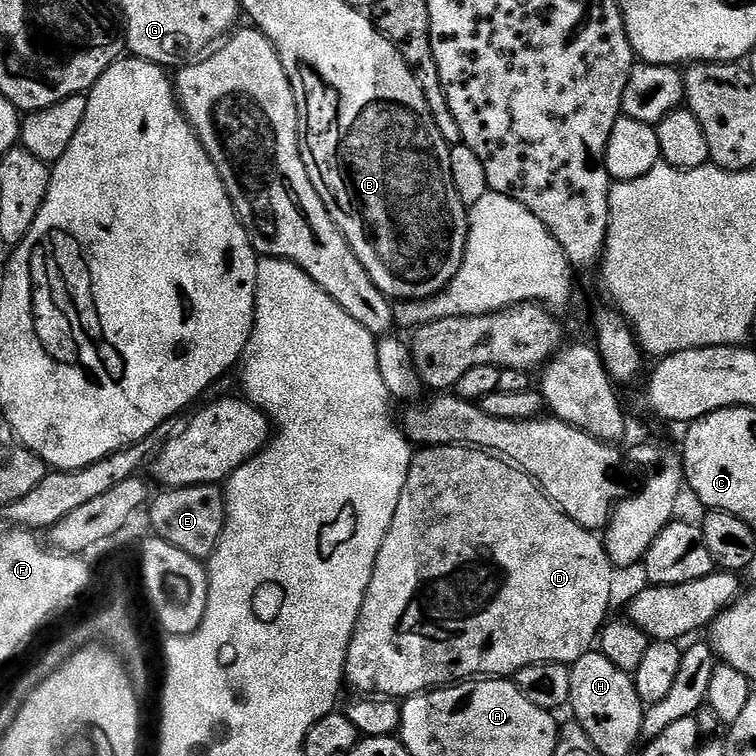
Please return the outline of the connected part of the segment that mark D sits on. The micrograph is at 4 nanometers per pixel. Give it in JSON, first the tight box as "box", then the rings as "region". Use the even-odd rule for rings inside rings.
{"box":[344,446,614,698],"region":[[[428,446],[423,450],[417,451],[413,455],[408,473],[406,474],[406,482],[402,494],[398,498],[398,506],[394,510],[394,518],[390,526],[386,538],[382,542],[382,546],[378,550],[378,558],[374,562],[374,570],[370,578],[370,584],[364,595],[360,617],[356,622],[356,629],[352,634],[352,640],[348,643],[348,653],[344,662],[344,677],[347,687],[348,684],[352,688],[357,688],[360,694],[375,694],[380,698],[407,698],[409,696],[419,696],[421,692],[435,690],[441,686],[451,685],[453,682],[467,682],[473,678],[508,678],[518,670],[522,670],[526,666],[534,666],[535,664],[567,664],[569,666],[578,662],[578,658],[582,658],[597,643],[600,629],[604,627],[609,619],[608,603],[612,600],[612,572],[614,566],[610,562],[607,550],[604,549],[604,541],[595,531],[578,526],[578,522],[574,522],[570,518],[566,518],[566,514],[562,514],[549,500],[547,500],[541,492],[540,487],[534,483],[531,478],[506,464],[496,456],[491,456],[489,452],[480,452],[477,448],[457,448],[455,446]]]}

